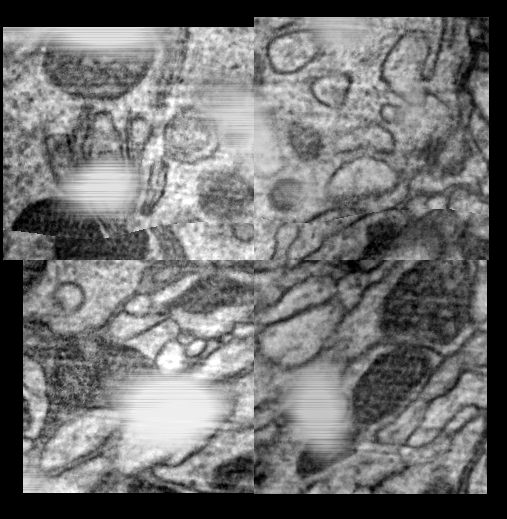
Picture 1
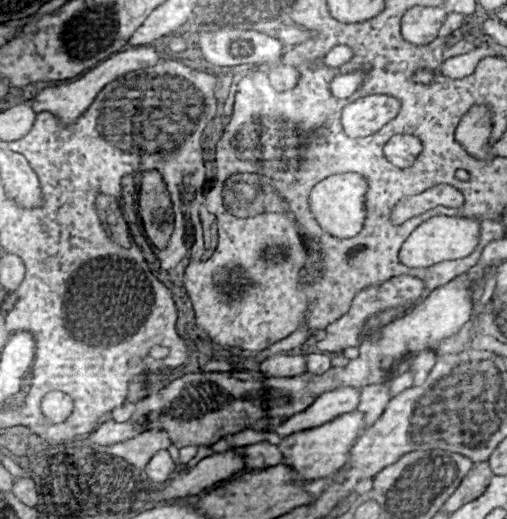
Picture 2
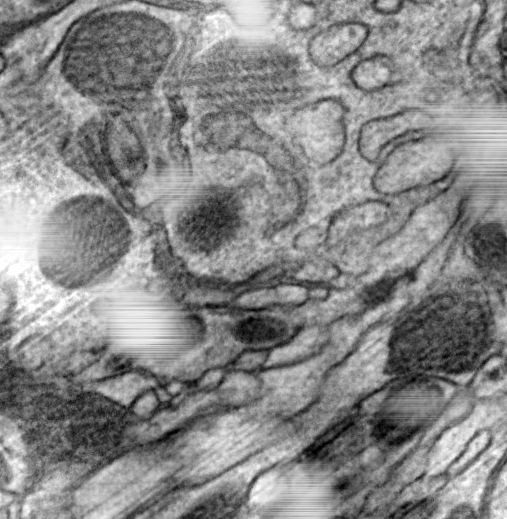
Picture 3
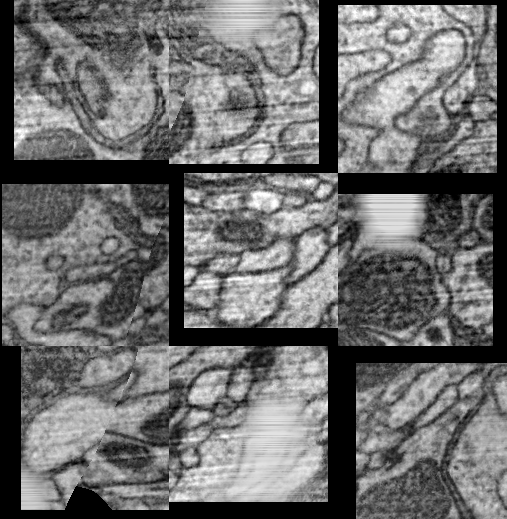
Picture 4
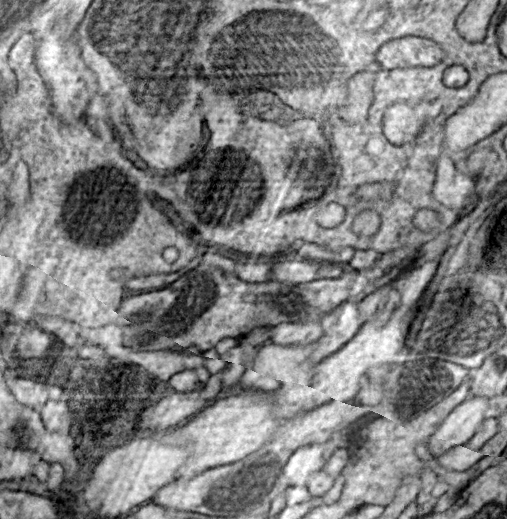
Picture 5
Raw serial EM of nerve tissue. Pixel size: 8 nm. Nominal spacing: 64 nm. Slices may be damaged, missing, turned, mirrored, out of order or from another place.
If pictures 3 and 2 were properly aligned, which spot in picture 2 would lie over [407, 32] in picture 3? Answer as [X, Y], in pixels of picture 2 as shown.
[440, 107]

